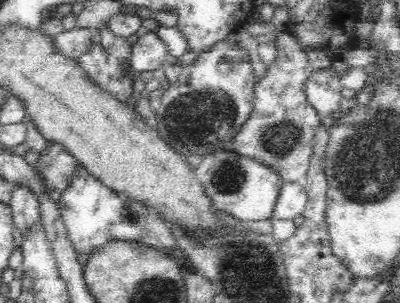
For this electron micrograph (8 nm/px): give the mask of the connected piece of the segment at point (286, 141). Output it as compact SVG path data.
M282 32L276 44L278 47L278 62L269 67L269 71L265 76L258 79L255 110L252 111L248 121L244 123L244 126L233 139L232 145L239 155L254 159L275 171L282 182L302 182L308 173L310 159L314 152L316 142L315 127L318 121L322 119L315 111L315 108L309 104L305 91L305 79L311 77L315 69L309 64L307 54L303 54L301 50L297 49L297 42L293 41L293 36Z

